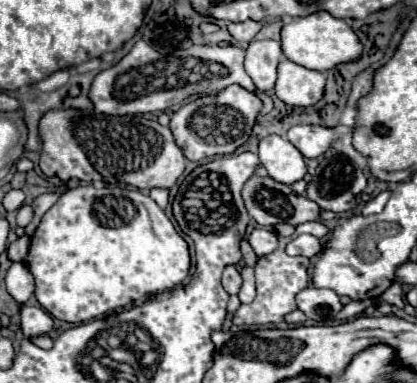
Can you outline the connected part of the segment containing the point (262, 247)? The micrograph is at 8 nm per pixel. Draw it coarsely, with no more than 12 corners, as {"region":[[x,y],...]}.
{"region":[[257,227],[249,235],[255,255],[277,249],[277,235]]}

